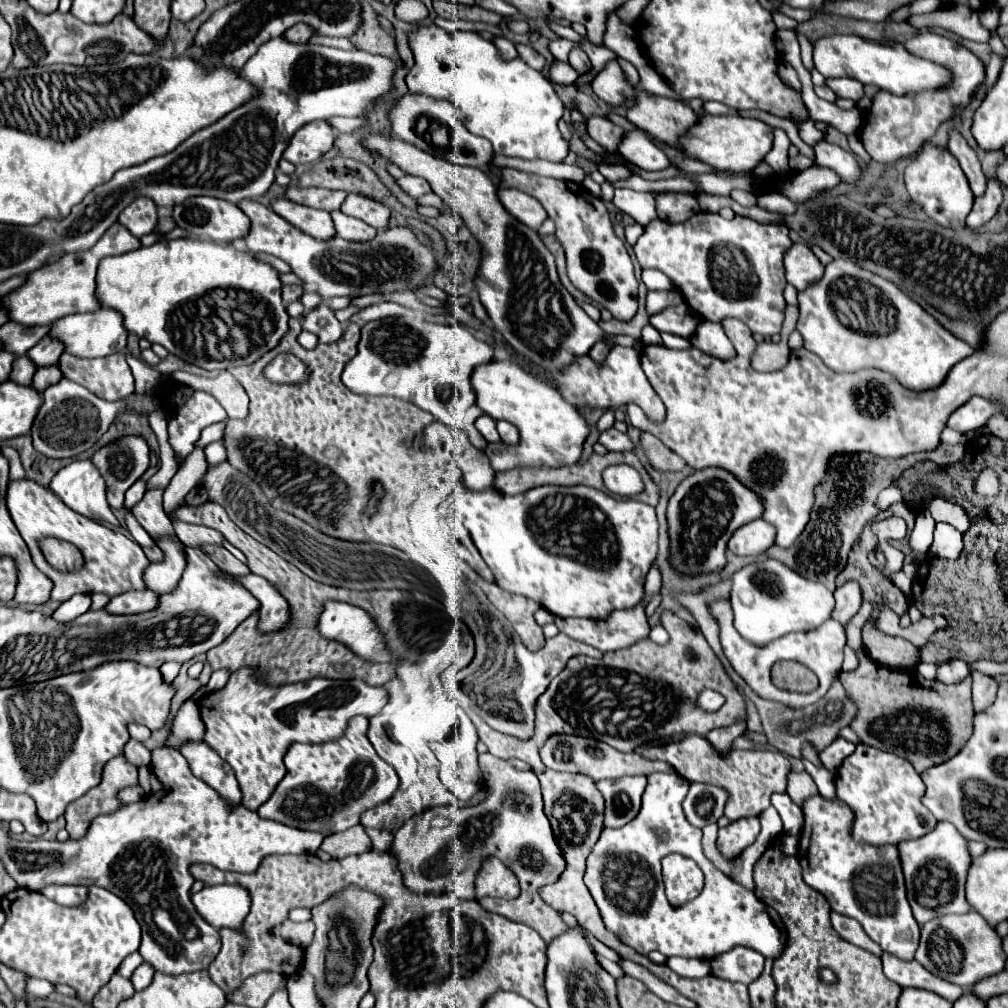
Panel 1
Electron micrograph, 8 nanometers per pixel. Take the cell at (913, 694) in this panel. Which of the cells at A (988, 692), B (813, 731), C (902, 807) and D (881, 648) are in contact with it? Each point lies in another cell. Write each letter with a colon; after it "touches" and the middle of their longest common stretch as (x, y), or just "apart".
A: touches (971, 694)
B: touches (848, 698)
C: touches (890, 751)
D: touches (874, 659)

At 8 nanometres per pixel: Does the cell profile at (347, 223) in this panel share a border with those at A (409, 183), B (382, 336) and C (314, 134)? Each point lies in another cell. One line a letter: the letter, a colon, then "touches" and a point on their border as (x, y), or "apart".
A: apart
B: apart
C: apart

